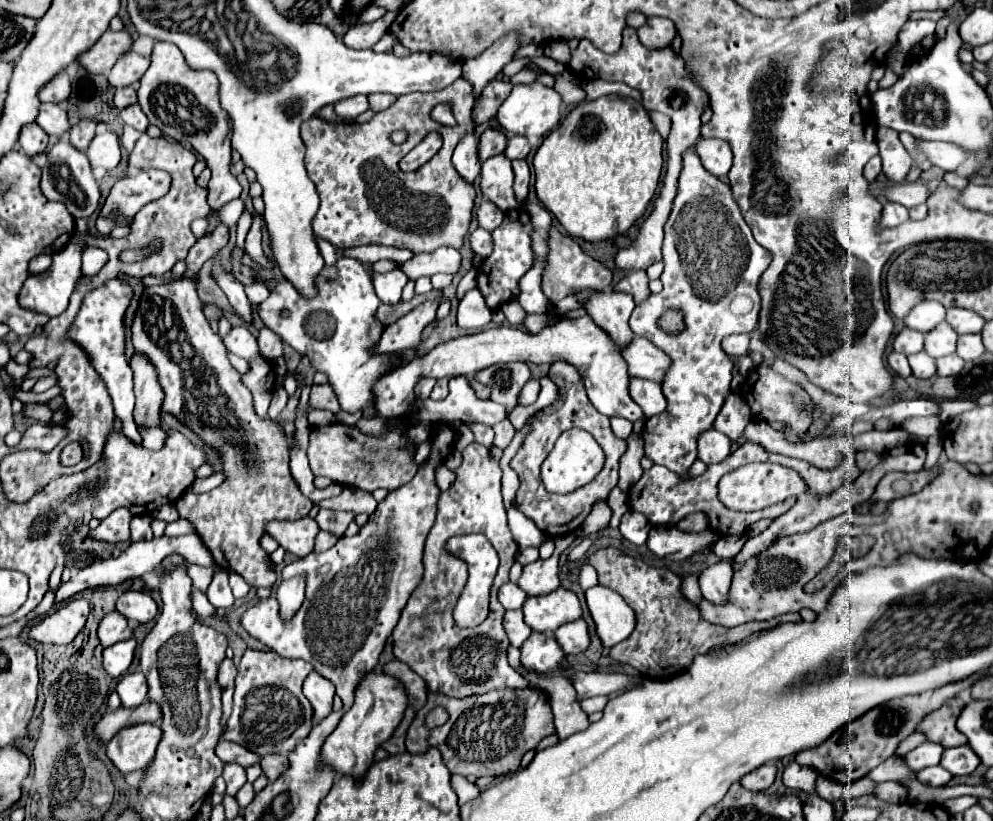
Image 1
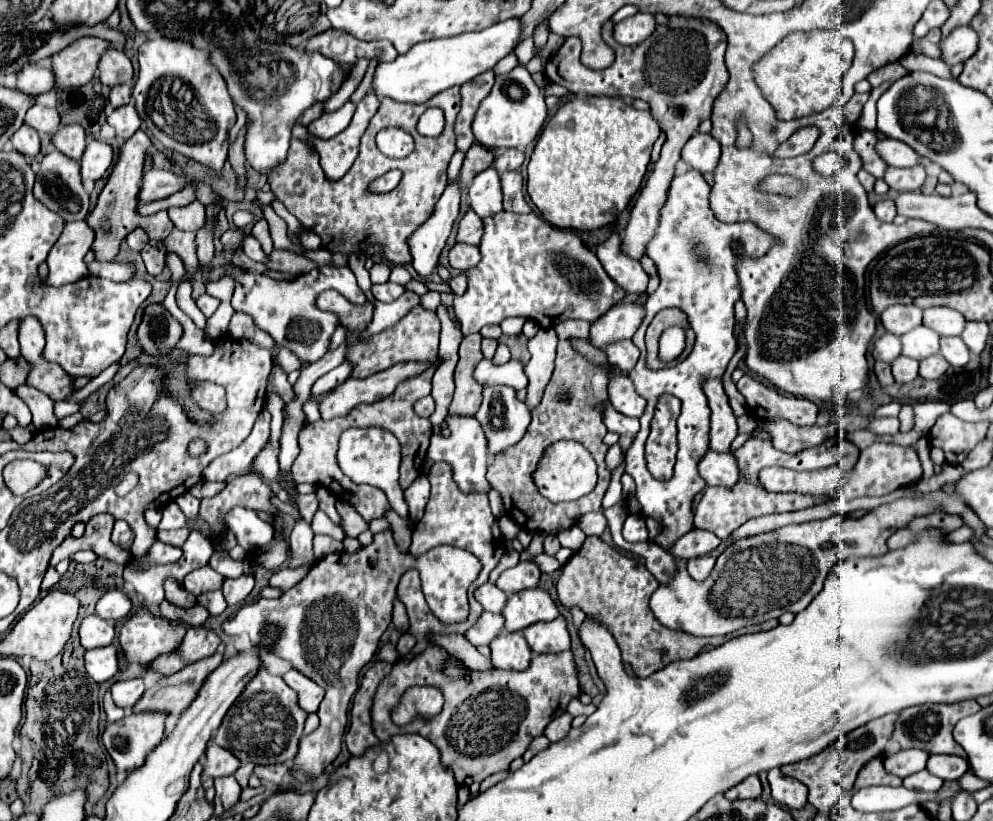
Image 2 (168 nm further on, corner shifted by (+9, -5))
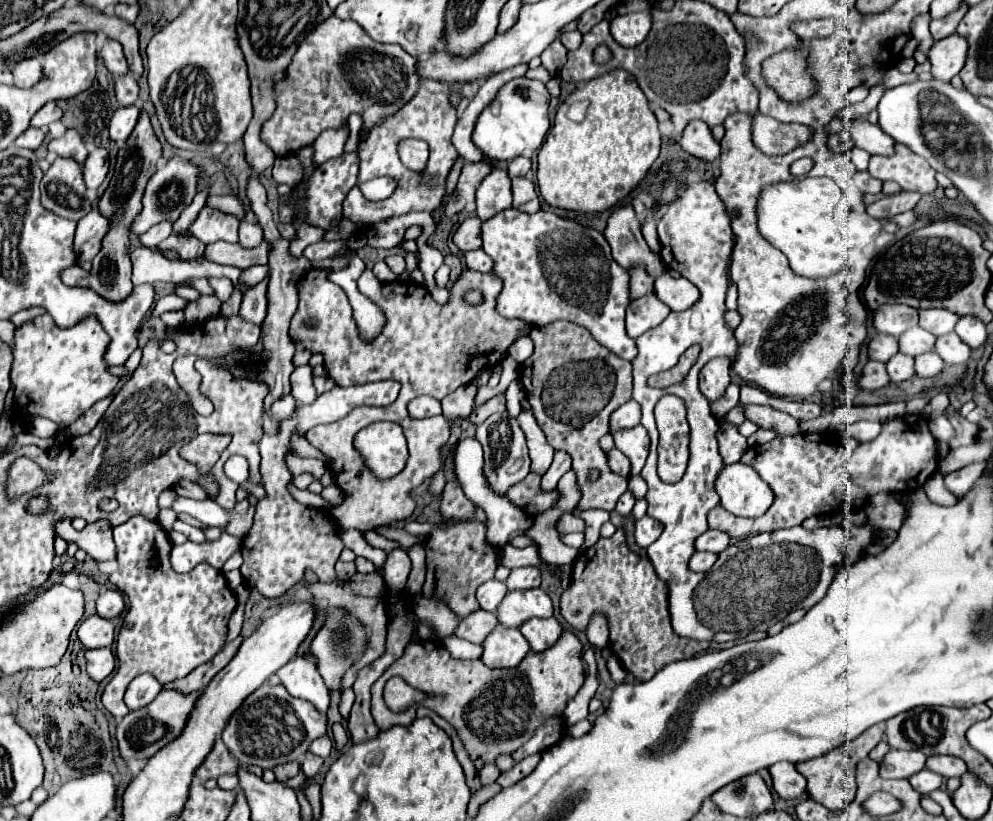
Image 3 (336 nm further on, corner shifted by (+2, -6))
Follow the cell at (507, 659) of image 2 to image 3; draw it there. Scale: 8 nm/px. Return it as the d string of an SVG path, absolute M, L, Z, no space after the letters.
M498 627L482 643L482 661L488 667L518 667L518 663L530 653L526 637L518 629Z

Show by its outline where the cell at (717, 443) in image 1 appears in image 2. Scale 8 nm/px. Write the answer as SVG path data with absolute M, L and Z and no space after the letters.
M709 450L703 462L699 462L699 474L707 482L707 486L733 488L739 482L739 466L731 452L715 454L715 450Z

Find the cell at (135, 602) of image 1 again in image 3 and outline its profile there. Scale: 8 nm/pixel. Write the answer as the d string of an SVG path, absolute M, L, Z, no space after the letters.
M108 589L108 591L100 593L100 597L96 601L96 609L98 609L100 617L104 617L104 619L116 619L124 611L124 599L122 599L120 591Z

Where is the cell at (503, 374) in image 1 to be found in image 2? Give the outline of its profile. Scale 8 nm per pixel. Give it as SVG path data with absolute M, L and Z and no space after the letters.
M489 386L483 390L483 404L475 418L487 436L489 458L515 446L527 432L531 414L523 402L515 398L515 390L509 386Z

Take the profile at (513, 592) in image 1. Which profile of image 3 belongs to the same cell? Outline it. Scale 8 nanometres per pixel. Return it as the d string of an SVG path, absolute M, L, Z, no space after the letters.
M490 579L486 583L482 583L476 591L476 599L480 603L482 609L486 611L496 611L498 609L498 603L502 603L502 599L506 597L508 589L504 583L496 581L496 579Z

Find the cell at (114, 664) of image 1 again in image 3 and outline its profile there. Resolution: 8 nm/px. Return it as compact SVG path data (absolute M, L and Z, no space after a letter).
M108 647L106 649L88 649L86 659L88 659L88 675L96 683L106 679L114 671L114 655Z

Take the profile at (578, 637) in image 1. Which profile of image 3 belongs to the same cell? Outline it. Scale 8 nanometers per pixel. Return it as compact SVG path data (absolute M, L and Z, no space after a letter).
M548 617L548 619L528 619L520 627L520 631L528 639L532 651L540 653L550 649L560 639L564 629L556 617Z

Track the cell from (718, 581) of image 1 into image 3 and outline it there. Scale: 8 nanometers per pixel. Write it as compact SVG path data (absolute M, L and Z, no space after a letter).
M694 553L690 559L690 569L696 573L706 573L714 563L716 563L718 555L714 553Z

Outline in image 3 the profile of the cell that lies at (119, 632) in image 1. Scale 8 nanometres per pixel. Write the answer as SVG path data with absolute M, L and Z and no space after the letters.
M92 615L78 627L78 637L86 649L94 647L112 647L114 643L114 625L100 615Z

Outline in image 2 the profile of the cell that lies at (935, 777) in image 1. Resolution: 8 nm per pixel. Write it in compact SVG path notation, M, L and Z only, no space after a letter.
M923 770L923 772L915 772L911 776L907 776L903 780L903 786L909 788L909 790L923 790L923 792L937 792L941 788L943 780L933 776L931 772Z

